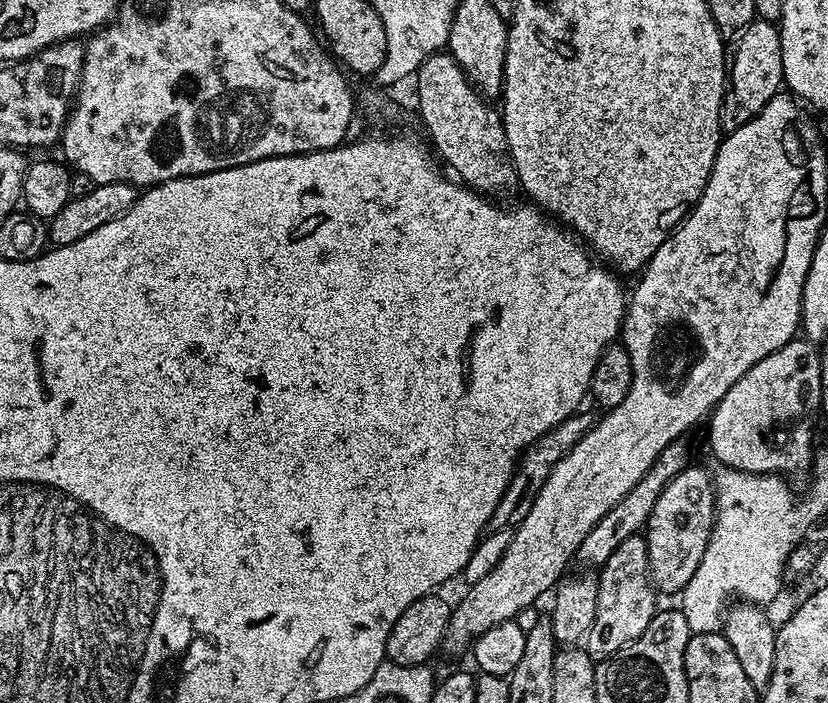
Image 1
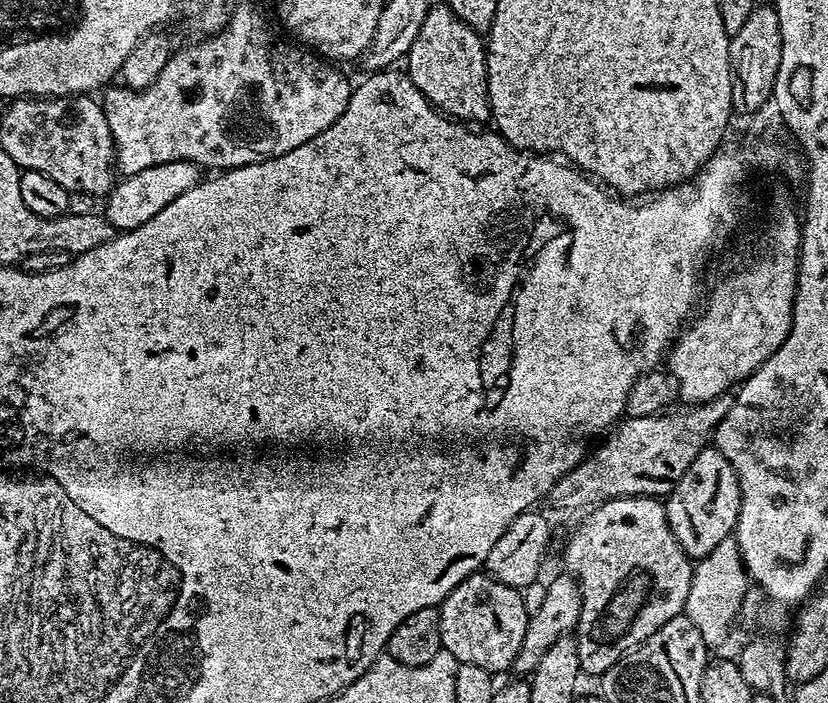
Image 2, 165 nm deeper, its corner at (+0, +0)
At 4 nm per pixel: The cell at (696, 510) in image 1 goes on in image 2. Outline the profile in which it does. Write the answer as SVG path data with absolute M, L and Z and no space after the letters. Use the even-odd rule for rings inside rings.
M714 446L706 447L669 492L663 506L672 533L684 552L691 559L703 559L735 531L741 510L737 472L721 451Z

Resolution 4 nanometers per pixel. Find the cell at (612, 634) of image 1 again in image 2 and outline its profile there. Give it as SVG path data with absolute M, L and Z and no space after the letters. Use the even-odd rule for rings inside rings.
M622 496L618 500L605 500L603 504L595 505L585 516L588 517L573 530L564 548L564 564L582 590L582 614L574 633L580 671L585 677L600 678L627 652L633 652L639 644L646 642L646 638L650 638L650 634L666 626L670 618L684 612L694 564L672 533L666 510L659 499Z

